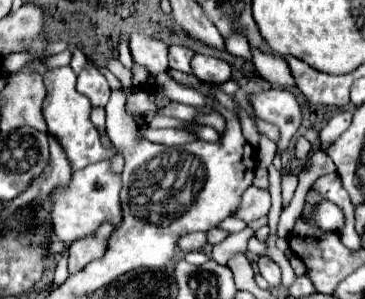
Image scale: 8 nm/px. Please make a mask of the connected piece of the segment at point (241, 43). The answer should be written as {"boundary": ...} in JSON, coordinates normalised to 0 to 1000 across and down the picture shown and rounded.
{"boundary":[[[636,117],[636,124],[619,124],[619,164],[636,177],[636,184],[652,184],[674,204],[690,204],[690,177],[685,177],[685,151],[679,151],[679,130],[674,117]]]}

